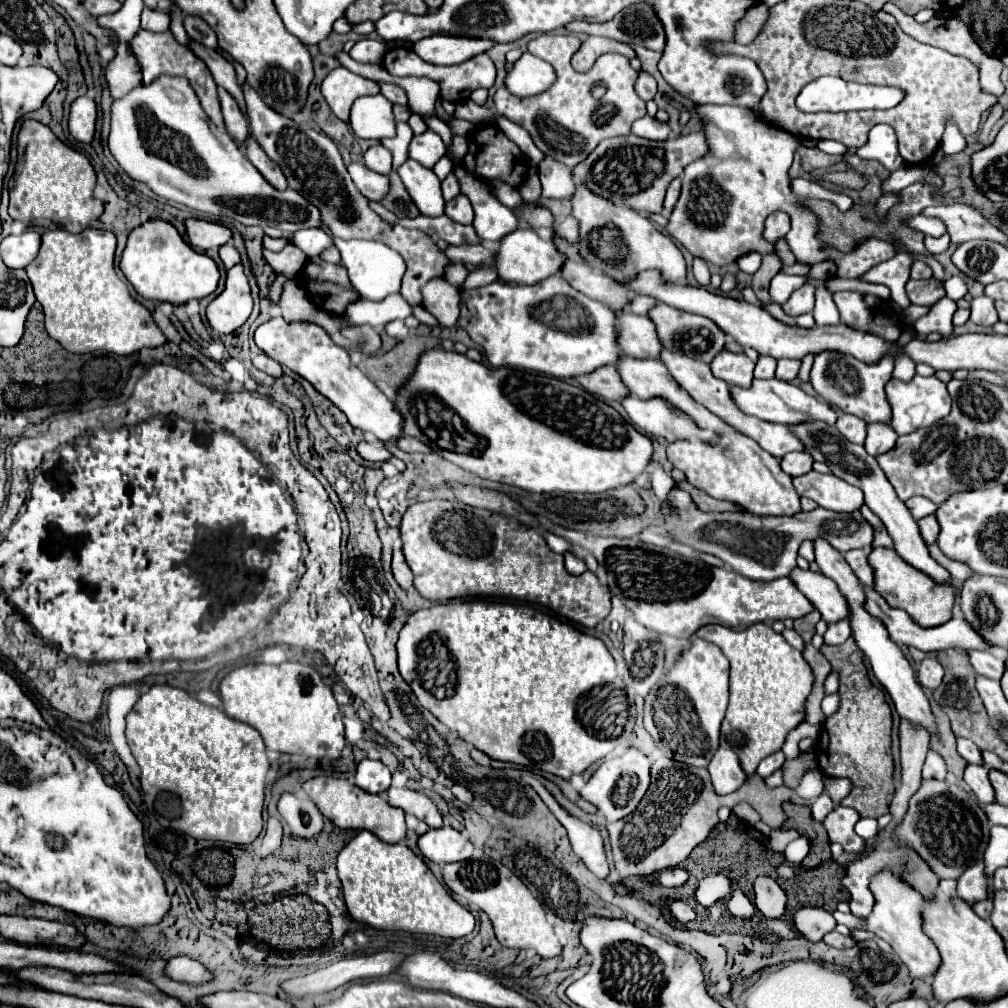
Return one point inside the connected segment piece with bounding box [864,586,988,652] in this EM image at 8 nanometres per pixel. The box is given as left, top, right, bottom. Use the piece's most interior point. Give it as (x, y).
(955, 633)

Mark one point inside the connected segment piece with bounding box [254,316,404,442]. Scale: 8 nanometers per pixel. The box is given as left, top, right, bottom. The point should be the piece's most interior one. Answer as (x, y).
(305, 348)

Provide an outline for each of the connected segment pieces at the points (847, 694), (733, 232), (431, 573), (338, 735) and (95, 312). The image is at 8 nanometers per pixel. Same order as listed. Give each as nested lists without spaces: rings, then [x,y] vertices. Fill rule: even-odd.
[[[850,636],[840,646],[822,646],[822,654],[828,656],[834,670],[840,672],[838,694],[842,698],[840,710],[824,722],[824,732],[816,744],[816,758],[820,770],[832,778],[848,778],[852,792],[842,800],[842,806],[850,806],[860,812],[862,818],[880,818],[888,814],[894,796],[894,758],[890,752],[892,714],[886,696],[880,688],[872,686],[868,670],[864,666],[864,654]]]
[[[704,104],[696,106],[696,112],[706,122],[704,136],[710,154],[694,160],[684,168],[682,194],[676,202],[674,212],[670,214],[670,224],[666,228],[666,232],[678,242],[682,242],[688,252],[706,260],[714,268],[728,266],[736,262],[736,258],[750,252],[758,252],[761,255],[774,253],[774,245],[762,237],[764,220],[768,214],[784,210],[792,218],[788,244],[794,250],[798,262],[814,264],[832,258],[838,266],[836,276],[858,278],[872,266],[894,256],[892,244],[876,238],[862,242],[850,254],[826,248],[816,238],[818,218],[810,214],[810,210],[800,208],[796,196],[790,190],[788,168],[792,166],[794,150],[800,144],[794,136],[760,122],[754,112],[738,106]],[[742,136],[752,138],[742,140]]]
[[[428,500],[410,506],[402,518],[402,542],[404,558],[414,572],[414,588],[428,600],[450,600],[450,598],[504,598],[528,604],[542,604],[556,614],[578,622],[586,628],[596,628],[610,612],[610,588],[600,584],[594,572],[586,570],[580,576],[572,576],[564,568],[562,554],[548,548],[542,534],[530,526],[524,526],[516,518],[502,516],[490,510],[474,508],[458,500]]]
[[[300,662],[244,664],[222,678],[218,694],[224,702],[224,712],[234,720],[254,726],[262,734],[268,750],[340,758],[344,748],[342,714],[318,670]]]
[[[52,228],[42,234],[42,246],[38,256],[26,266],[26,274],[32,282],[36,300],[44,310],[44,324],[48,334],[58,340],[70,352],[94,352],[106,350],[114,354],[132,354],[140,348],[156,348],[166,342],[160,328],[154,324],[150,312],[130,298],[126,284],[114,270],[116,236],[98,228],[86,228],[82,234],[70,234],[62,228]]]

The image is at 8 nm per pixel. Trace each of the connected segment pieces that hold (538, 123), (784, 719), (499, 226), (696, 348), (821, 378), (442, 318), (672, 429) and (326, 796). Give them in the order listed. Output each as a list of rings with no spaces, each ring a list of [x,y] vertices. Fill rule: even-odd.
[[[542,34],[528,44],[528,52],[546,60],[554,72],[554,84],[540,92],[538,96],[518,98],[508,92],[506,86],[498,88],[494,94],[494,106],[498,114],[526,128],[534,144],[554,160],[562,160],[566,166],[580,164],[586,154],[590,154],[600,140],[612,136],[630,134],[630,126],[636,118],[646,114],[646,102],[636,94],[634,84],[638,70],[630,66],[630,60],[622,54],[604,54],[596,60],[590,72],[576,72],[570,66],[572,54],[578,50],[578,36],[554,36]]]
[[[764,622],[740,632],[722,624],[708,624],[702,626],[696,636],[714,642],[730,662],[730,704],[722,722],[720,746],[734,750],[742,770],[752,776],[760,760],[778,752],[790,728],[804,720],[804,702],[814,682],[810,666],[782,634]]]
[[[454,167],[453,172],[462,184],[462,194],[468,196],[474,208],[474,228],[482,242],[498,242],[518,228],[518,218],[510,208],[500,204],[482,180],[474,180],[464,167]]]
[[[658,302],[656,306],[652,306],[648,310],[648,318],[656,326],[656,334],[658,334],[660,344],[664,348],[670,348],[672,352],[682,352],[686,356],[694,356],[696,360],[702,360],[702,362],[710,364],[712,358],[720,350],[724,350],[724,332],[710,318],[702,318],[698,314],[676,310],[676,308],[672,308],[664,302]]]
[[[824,350],[814,358],[810,382],[812,382],[814,390],[824,400],[828,400],[830,404],[836,404],[842,412],[854,414],[854,416],[866,420],[868,424],[872,424],[872,422],[886,424],[886,422],[890,422],[892,414],[890,414],[890,404],[888,404],[884,386],[892,376],[892,368],[894,368],[892,354],[884,354],[876,364],[866,364],[854,356],[848,356],[848,354]]]
[[[434,278],[422,286],[422,306],[438,320],[440,326],[456,326],[458,322],[458,288],[446,282],[446,278]]]
[[[628,394],[620,404],[628,412],[630,420],[646,434],[676,442],[690,438],[694,432],[692,418],[662,398],[640,400],[634,394]]]
[[[316,776],[304,782],[304,792],[316,802],[318,810],[324,812],[324,818],[332,820],[338,828],[354,828],[354,830],[370,830],[384,842],[400,842],[406,836],[404,810],[390,806],[378,794],[370,794],[344,778],[332,776]]]

